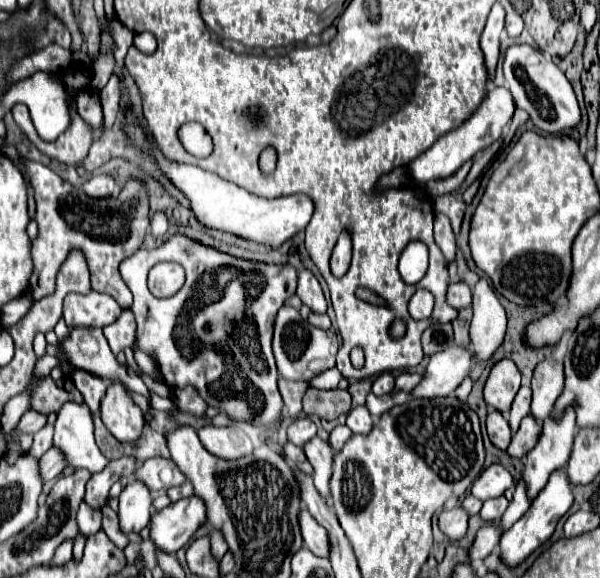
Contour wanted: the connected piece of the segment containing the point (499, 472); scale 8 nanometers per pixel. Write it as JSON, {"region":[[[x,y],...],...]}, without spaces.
{"region":[[[490,465],[480,473],[480,477],[474,481],[470,491],[476,499],[486,501],[490,497],[504,495],[504,491],[510,489],[512,485],[514,485],[512,475],[502,465]]]}

